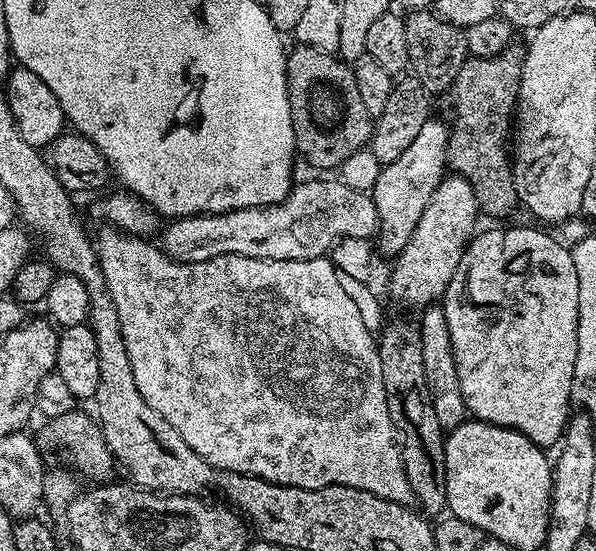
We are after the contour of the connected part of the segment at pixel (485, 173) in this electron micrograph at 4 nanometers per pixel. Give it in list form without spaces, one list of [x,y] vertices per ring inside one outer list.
[[[512,48],[510,51],[501,52],[495,57],[472,56],[451,84],[449,98],[451,109],[455,112],[455,122],[449,125],[447,138],[447,163],[452,174],[464,177],[473,187],[477,195],[477,203],[484,214],[491,217],[503,217],[511,213],[520,204],[515,186],[515,171],[513,157],[509,152],[509,142],[513,137],[513,118],[517,113],[519,104],[519,84],[523,70],[522,48]]]

